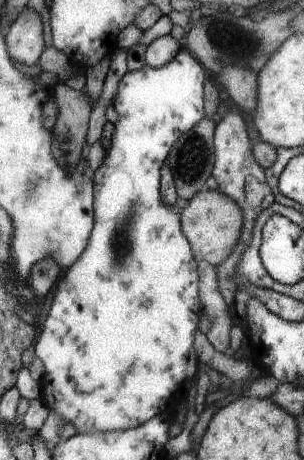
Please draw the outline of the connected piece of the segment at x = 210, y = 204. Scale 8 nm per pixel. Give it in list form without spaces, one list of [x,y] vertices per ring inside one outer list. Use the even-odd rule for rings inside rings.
[[[204,187],[194,192],[187,203],[181,203],[180,219],[183,234],[187,236],[195,258],[217,266],[231,254],[232,248],[238,243],[243,225],[243,212],[235,200],[218,190]]]

